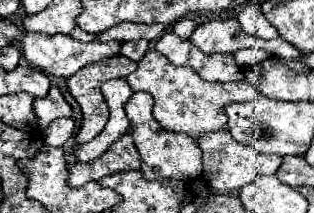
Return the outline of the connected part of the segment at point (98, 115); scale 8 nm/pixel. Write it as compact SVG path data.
M112 55L112 57L106 57L104 61L98 61L98 63L90 63L86 67L82 67L76 75L68 77L66 79L66 85L70 89L70 93L74 95L74 99L78 101L80 109L82 109L82 125L80 125L80 131L76 133L74 141L78 145L82 143L88 143L92 141L96 135L102 133L102 129L106 127L108 119L110 119L110 109L108 109L108 103L100 91L102 83L108 81L108 79L118 79L118 77L128 77L132 71L136 71L136 63L124 55Z

